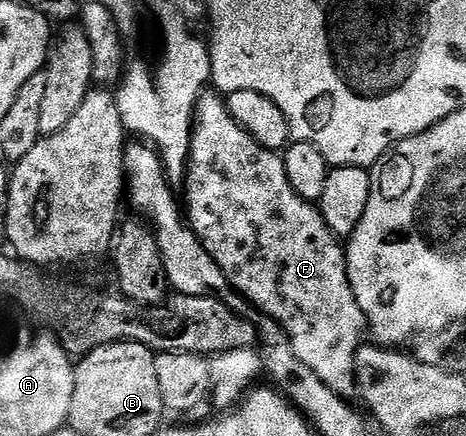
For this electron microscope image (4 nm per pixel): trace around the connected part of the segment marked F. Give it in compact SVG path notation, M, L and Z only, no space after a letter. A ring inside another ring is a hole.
M202 93L201 98L197 102L197 111L193 114L193 131L189 141L189 165L185 168L185 180L183 183L183 191L185 190L183 206L187 211L189 227L196 232L197 239L201 241L203 248L211 256L211 260L215 260L215 264L219 264L219 268L223 268L223 276L227 276L227 280L231 283L233 289L238 290L253 305L254 311L261 313L262 310L271 321L278 322L285 329L285 334L289 337L288 349L294 357L302 361L308 368L311 368L312 372L315 372L319 379L323 380L323 384L327 388L331 388L331 391L337 393L339 397L346 400L356 399L358 397L357 379L353 365L355 364L357 349L363 344L361 333L363 335L366 333L367 323L363 308L359 308L359 300L355 300L355 292L351 288L346 247L342 245L337 235L331 232L331 228L327 228L320 209L314 203L303 200L291 188L291 182L287 180L285 172L284 157L278 151L263 148L243 127L235 124L231 112L225 106L225 98L220 93L209 93Z

